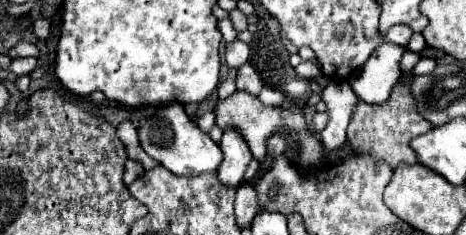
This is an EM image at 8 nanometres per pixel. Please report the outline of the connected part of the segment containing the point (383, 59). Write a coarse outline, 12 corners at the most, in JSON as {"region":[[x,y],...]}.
{"region":[[379,46],[349,78],[363,102],[383,104],[405,46]]}

